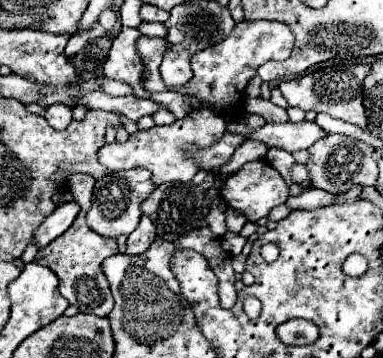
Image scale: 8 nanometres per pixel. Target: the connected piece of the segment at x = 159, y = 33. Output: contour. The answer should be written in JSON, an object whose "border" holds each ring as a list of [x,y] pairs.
{"border":[[[140,23],[138,31],[148,37],[166,37],[166,27],[160,23]]]}

